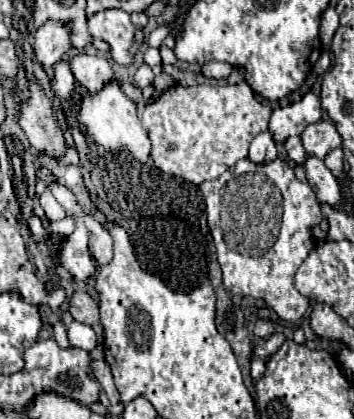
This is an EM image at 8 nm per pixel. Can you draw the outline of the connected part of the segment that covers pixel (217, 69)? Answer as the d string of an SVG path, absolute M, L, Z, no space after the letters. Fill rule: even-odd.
M212 61L212 63L204 63L202 65L202 75L204 77L214 77L214 79L226 79L232 71L232 65L230 63L218 63L218 61Z

